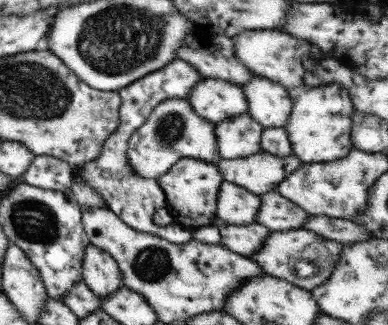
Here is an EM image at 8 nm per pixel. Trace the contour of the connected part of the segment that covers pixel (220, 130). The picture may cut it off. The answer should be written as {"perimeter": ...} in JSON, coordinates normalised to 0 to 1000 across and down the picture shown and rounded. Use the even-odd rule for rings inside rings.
{"perimeter":[[[639,345],[575,366],[552,385],[554,440],[567,489],[606,489],[662,471],[670,458],[673,385]]]}

